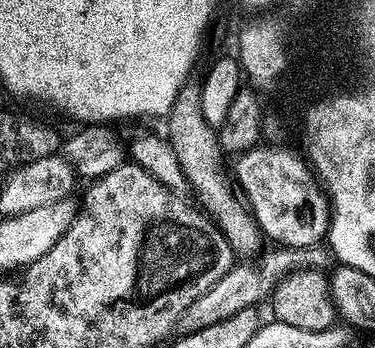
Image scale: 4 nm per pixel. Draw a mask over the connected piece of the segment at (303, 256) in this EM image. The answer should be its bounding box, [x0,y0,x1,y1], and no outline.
[178,246,329,332]

